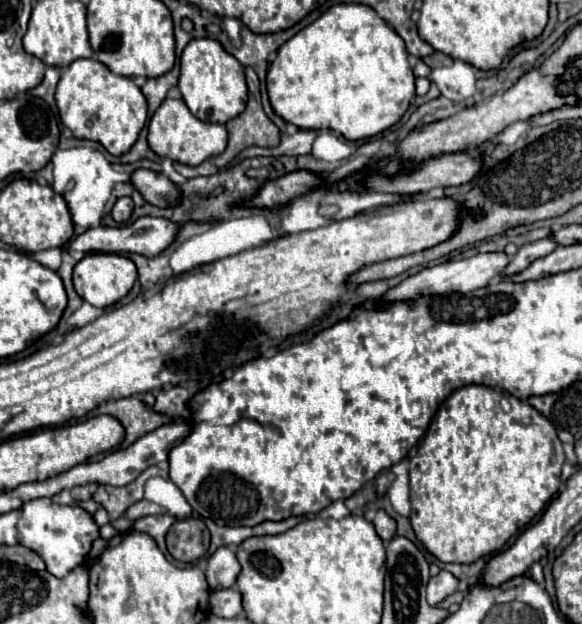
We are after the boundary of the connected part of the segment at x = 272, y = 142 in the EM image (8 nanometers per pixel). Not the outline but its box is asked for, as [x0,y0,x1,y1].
[214,68,280,168]

